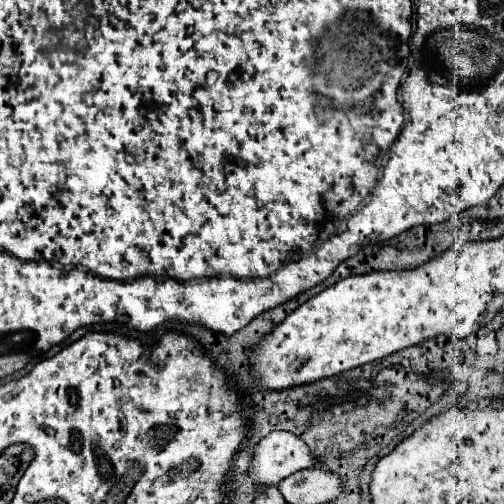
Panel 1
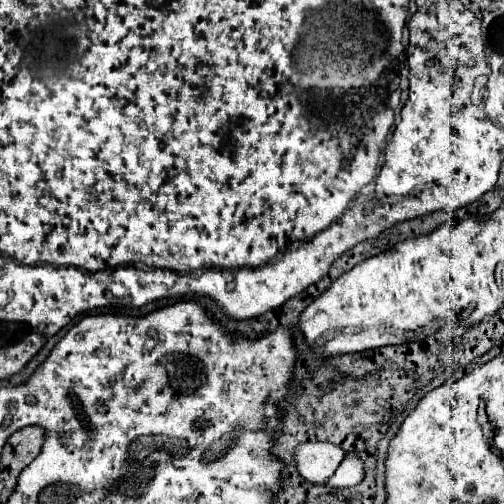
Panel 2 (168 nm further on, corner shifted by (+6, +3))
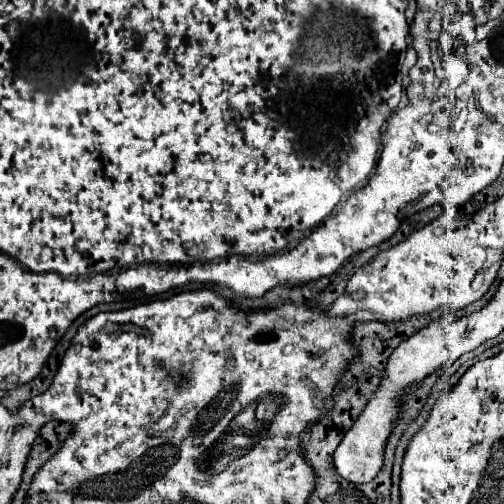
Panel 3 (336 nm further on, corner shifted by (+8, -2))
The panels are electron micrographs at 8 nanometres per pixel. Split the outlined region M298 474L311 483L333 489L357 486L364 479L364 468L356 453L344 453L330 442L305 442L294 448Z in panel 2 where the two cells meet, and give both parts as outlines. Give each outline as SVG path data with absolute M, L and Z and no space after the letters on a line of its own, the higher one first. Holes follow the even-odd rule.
M305 442L294 448L293 459L298 474L311 483L324 484L342 464L345 453L330 442Z
M345 453L342 464L324 485L333 489L350 488L357 486L362 479L364 479L364 468L360 457L356 453Z

